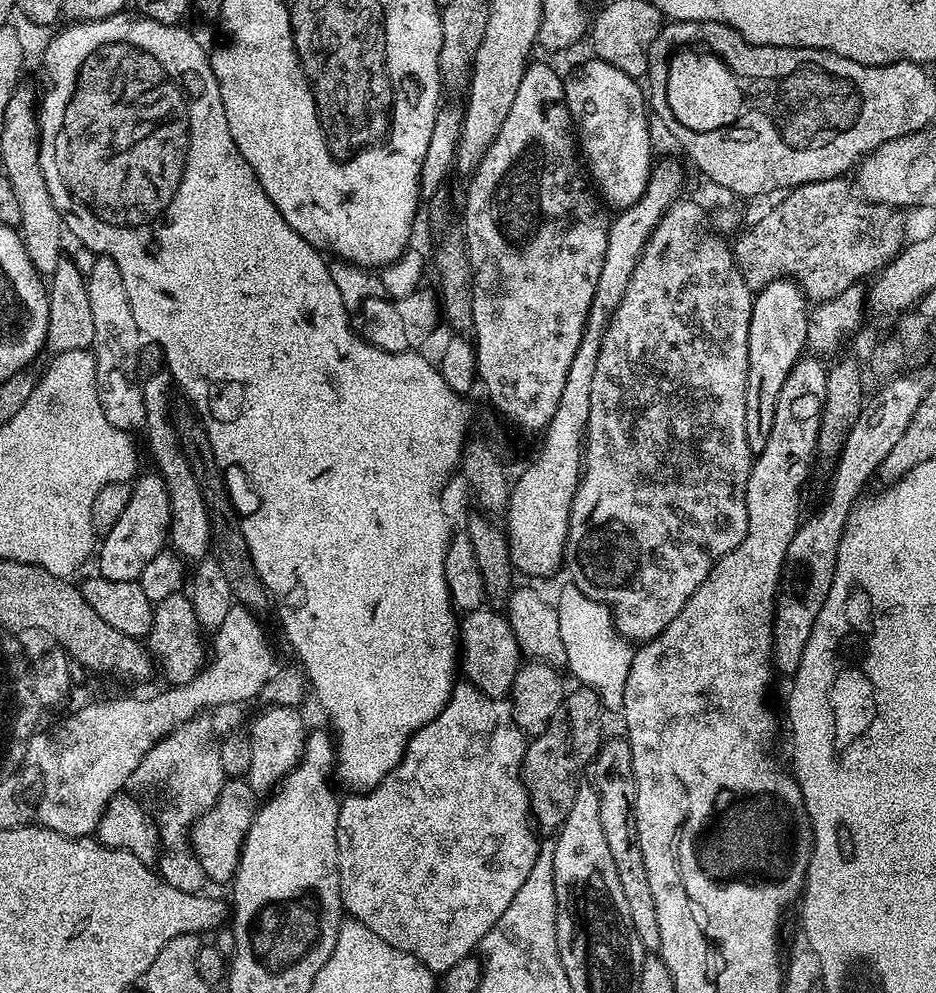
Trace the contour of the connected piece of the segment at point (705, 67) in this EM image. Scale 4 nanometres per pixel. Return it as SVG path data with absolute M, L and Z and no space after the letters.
M684 40L682 50L666 50L666 54L656 54L660 58L670 58L668 70L666 70L666 78L664 78L664 100L668 106L670 114L678 114L678 118L674 118L676 124L680 124L684 130L686 126L696 118L696 116L706 116L704 120L698 120L688 134L698 134L700 130L714 130L724 122L724 116L730 116L730 110L726 110L724 114L724 62L720 62L720 50L716 50L712 46L710 40Z

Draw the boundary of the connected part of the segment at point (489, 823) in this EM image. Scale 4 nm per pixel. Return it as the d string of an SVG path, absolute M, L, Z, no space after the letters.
M460 682L453 687L452 697L446 706L426 726L419 728L410 738L404 757L384 776L384 781L371 790L360 790L348 794L340 800L338 814L338 874L340 875L340 893L345 913L351 919L362 922L382 942L390 942L398 950L418 958L434 974L442 974L450 970L458 962L469 959L479 949L482 938L490 934L490 930L506 914L506 906L514 899L514 894L530 878L530 870L536 867L541 855L540 844L532 833L533 821L530 819L528 806L528 790L524 786L522 769L524 767L524 749L526 737L512 717L512 705L507 699L493 698L479 690L471 682Z

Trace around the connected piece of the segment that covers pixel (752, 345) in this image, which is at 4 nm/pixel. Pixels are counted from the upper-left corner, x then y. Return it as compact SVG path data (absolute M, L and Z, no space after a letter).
M781 278L755 293L748 335L748 377L746 378L746 438L755 454L766 446L770 426L774 426L774 406L786 374L808 348L808 317L810 301L794 280Z

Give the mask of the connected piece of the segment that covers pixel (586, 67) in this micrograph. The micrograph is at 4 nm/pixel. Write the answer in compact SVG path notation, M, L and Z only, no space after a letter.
M595 58L578 65L564 80L566 106L578 133L578 148L587 175L599 199L605 205L613 204L616 210L630 207L642 196L654 163L648 133L650 104L645 89L636 84L637 77L622 74L618 66Z

